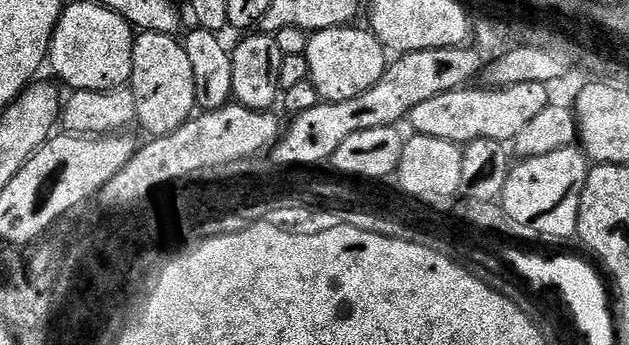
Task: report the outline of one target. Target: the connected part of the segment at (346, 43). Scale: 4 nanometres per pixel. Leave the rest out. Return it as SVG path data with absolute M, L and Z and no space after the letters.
M339 27L320 29L308 38L308 73L312 85L325 101L354 99L362 91L370 91L378 79L382 79L386 68L386 50L380 40L367 28Z

